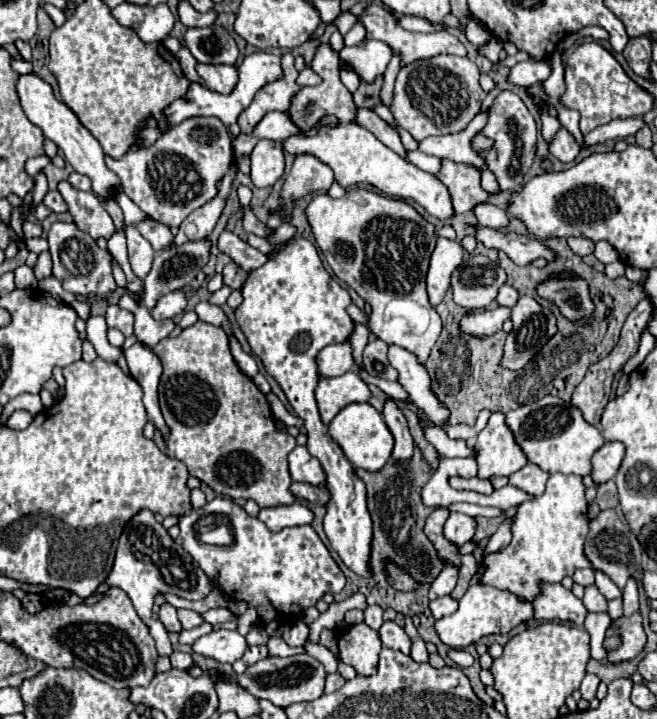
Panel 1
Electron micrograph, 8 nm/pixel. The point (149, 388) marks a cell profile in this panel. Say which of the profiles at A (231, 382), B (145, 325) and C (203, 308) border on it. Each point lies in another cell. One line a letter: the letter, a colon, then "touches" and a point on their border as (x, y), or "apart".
A: touches (157, 390)
B: touches (144, 343)
C: apart

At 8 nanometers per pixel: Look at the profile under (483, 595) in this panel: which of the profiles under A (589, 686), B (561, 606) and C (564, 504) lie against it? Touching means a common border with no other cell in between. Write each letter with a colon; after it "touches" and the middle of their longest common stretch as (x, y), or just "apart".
A: apart
B: touches (533, 610)
C: touches (501, 590)

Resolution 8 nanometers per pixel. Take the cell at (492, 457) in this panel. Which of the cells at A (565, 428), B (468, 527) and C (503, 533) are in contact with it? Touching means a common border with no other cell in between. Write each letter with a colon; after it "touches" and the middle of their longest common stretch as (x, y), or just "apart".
A: touches (514, 439)
B: apart
C: apart

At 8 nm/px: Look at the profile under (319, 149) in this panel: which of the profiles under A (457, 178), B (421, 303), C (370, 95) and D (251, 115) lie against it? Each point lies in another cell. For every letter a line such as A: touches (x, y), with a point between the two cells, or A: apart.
A: touches (448, 192)
B: touches (374, 189)
C: touches (353, 101)
D: touches (291, 99)

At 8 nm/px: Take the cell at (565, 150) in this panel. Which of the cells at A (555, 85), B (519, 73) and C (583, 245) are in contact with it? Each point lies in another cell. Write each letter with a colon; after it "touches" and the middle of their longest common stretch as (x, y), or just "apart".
A: apart
B: apart
C: apart

